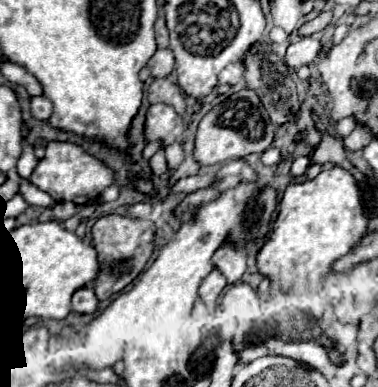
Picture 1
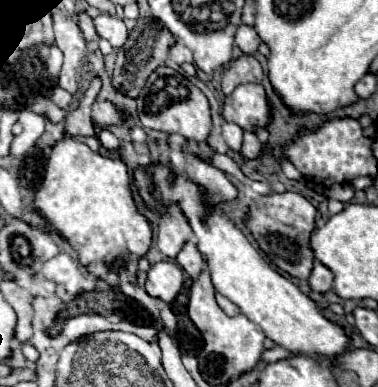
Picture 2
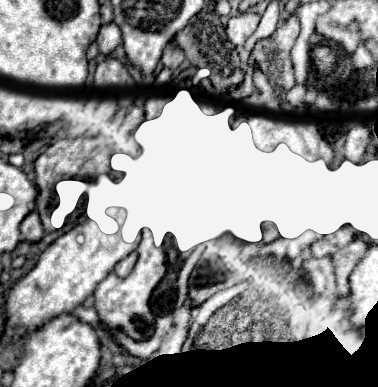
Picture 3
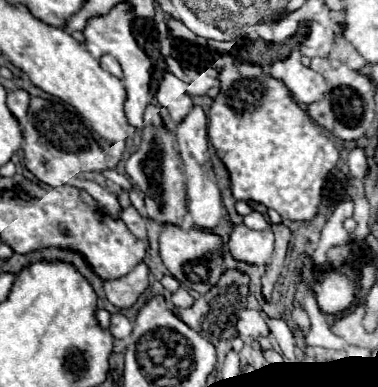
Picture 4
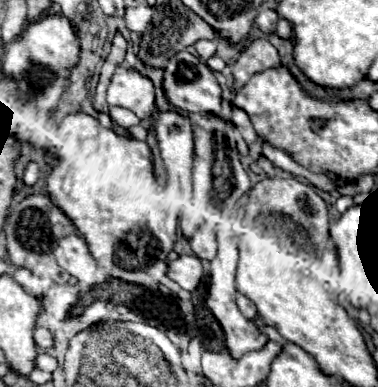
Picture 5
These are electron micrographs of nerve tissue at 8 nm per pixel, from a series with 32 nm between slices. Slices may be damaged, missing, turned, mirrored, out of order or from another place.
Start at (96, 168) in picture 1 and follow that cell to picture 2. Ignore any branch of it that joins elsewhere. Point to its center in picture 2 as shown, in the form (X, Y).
(339, 152)

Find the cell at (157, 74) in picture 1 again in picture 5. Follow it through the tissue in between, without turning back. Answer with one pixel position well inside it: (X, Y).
(266, 21)

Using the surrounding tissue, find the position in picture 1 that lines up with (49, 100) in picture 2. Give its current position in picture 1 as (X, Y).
(356, 125)

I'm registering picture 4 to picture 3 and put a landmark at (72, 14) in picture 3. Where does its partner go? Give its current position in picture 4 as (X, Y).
(88, 348)

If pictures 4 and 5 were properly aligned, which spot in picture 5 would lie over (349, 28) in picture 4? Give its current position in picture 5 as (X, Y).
(26, 309)

